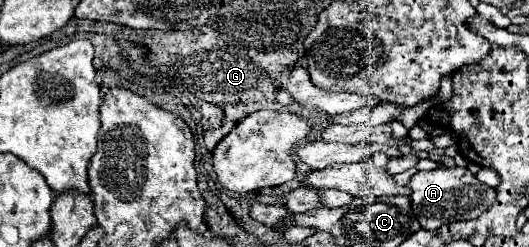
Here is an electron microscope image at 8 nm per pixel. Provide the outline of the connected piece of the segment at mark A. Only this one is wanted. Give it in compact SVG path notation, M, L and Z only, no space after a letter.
M466 167L418 171L410 179L410 187L412 207L416 207L416 215L420 215L420 225L424 229L438 229L444 223L476 219L496 201L496 189L478 181L476 175L470 173Z

